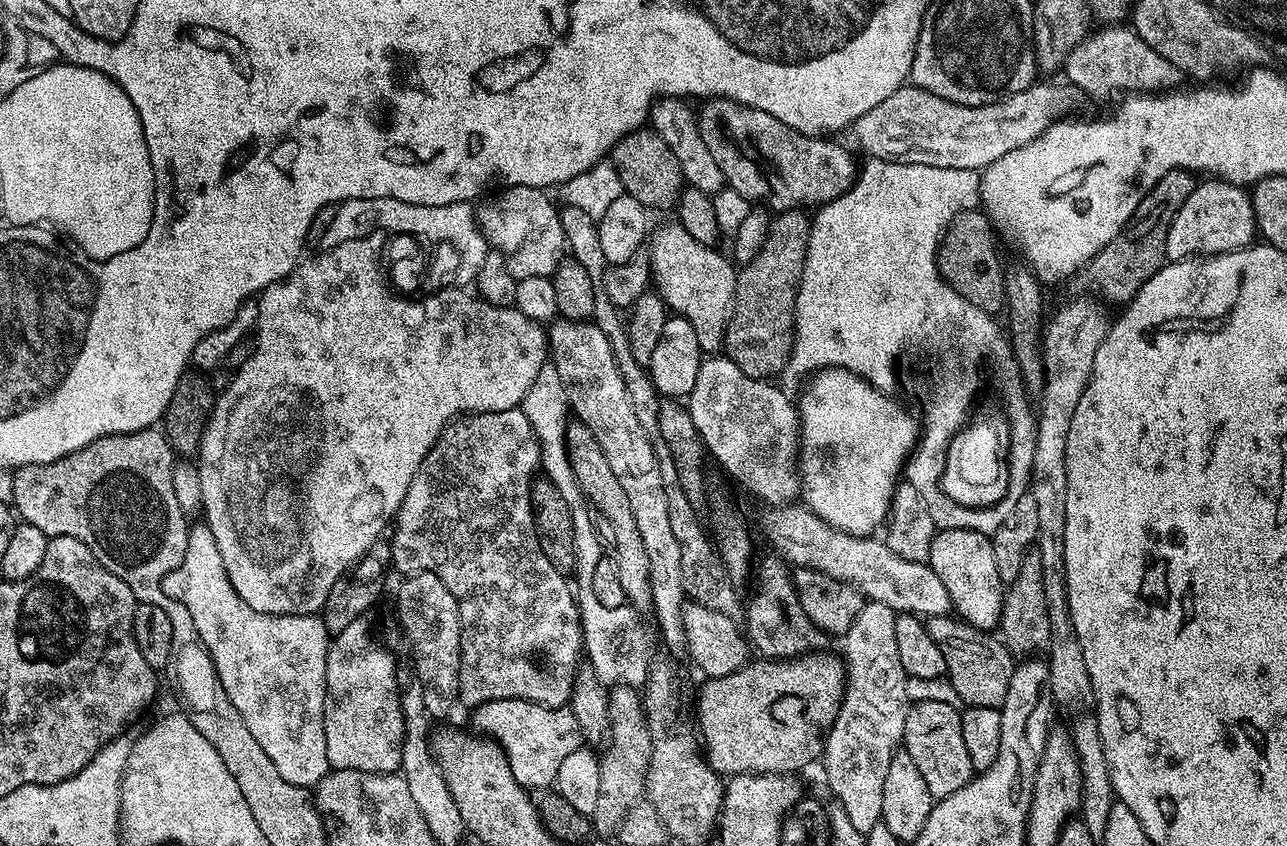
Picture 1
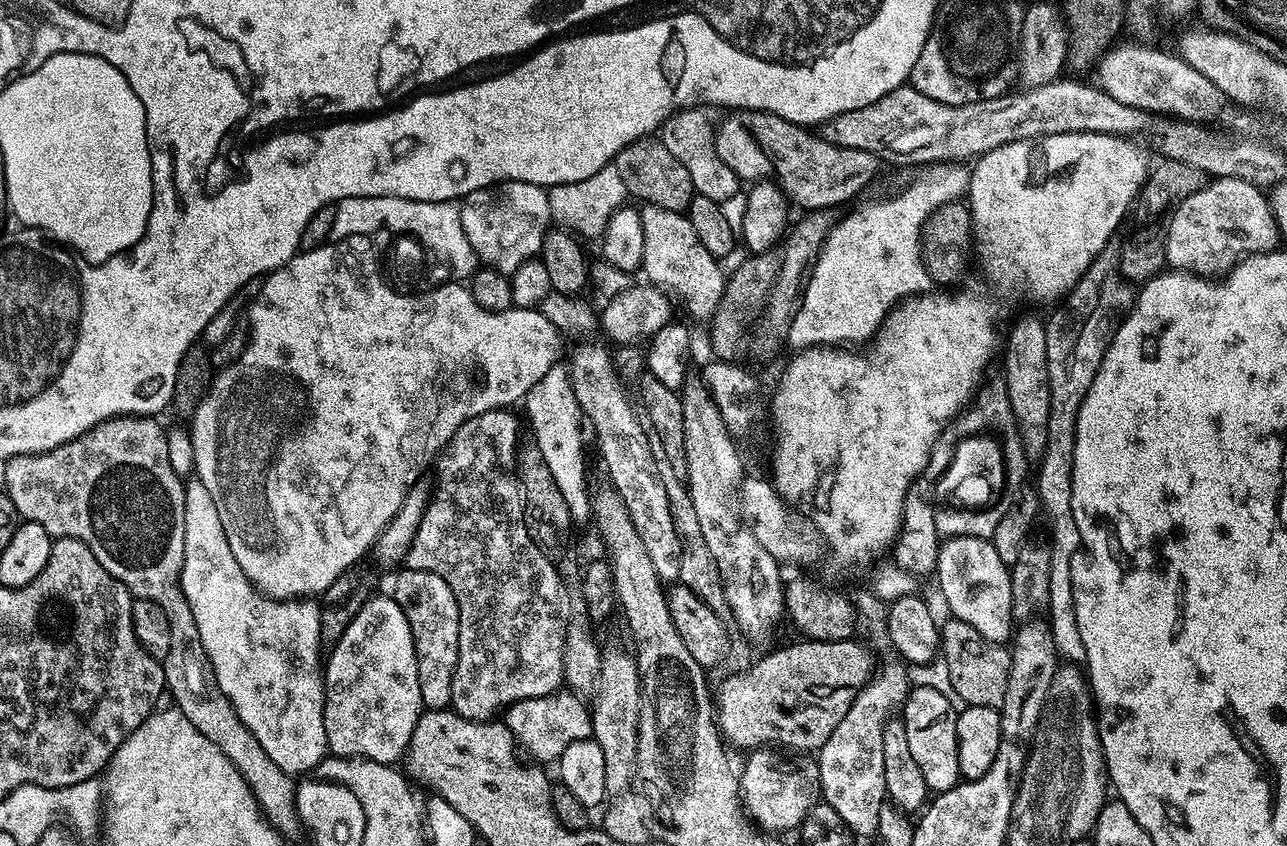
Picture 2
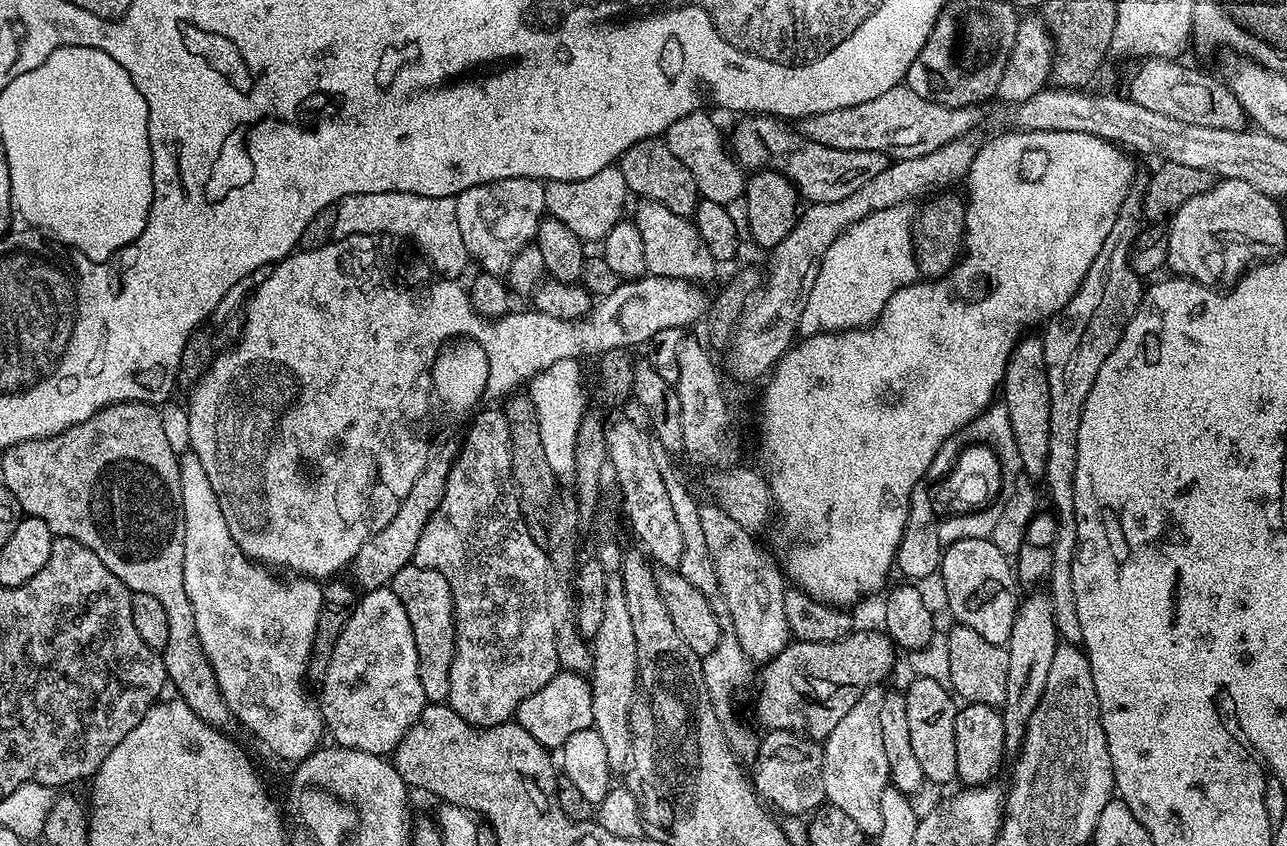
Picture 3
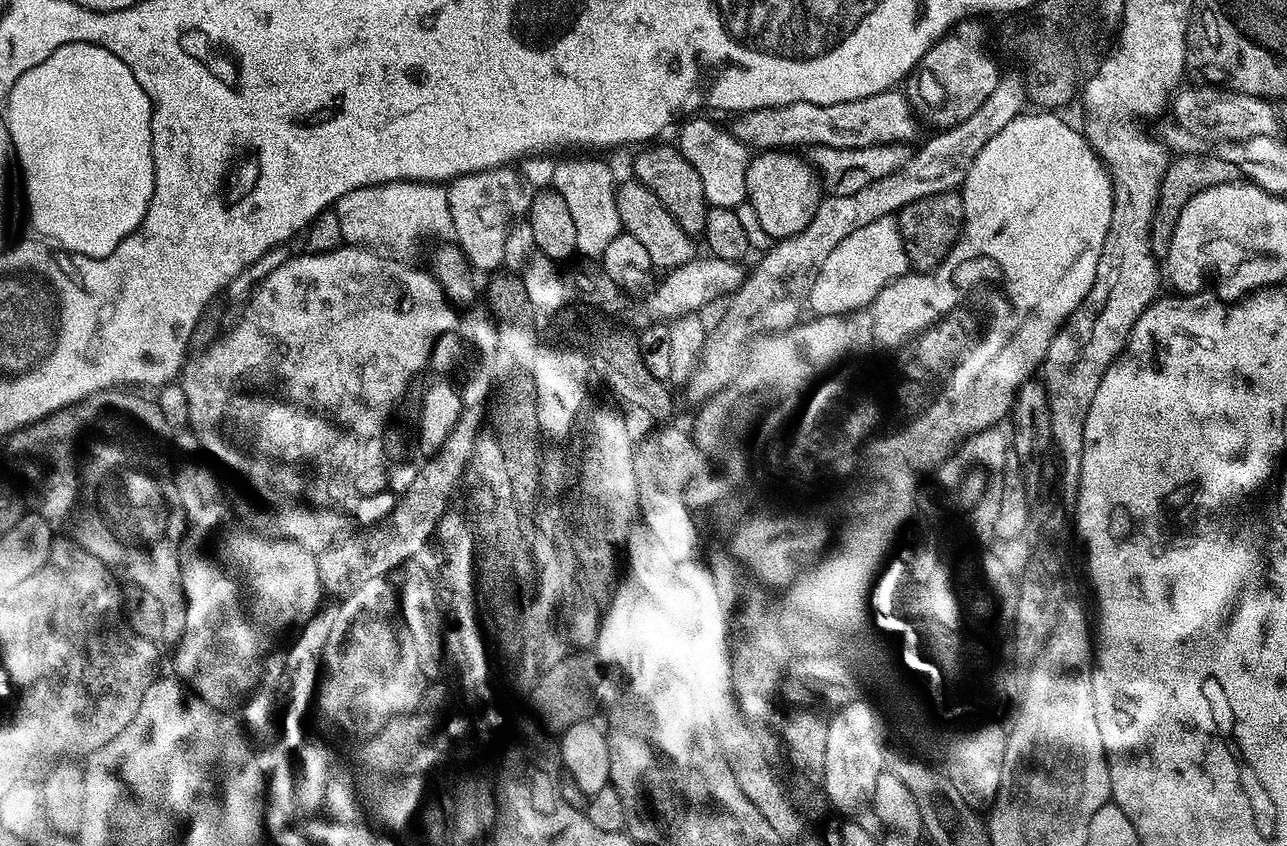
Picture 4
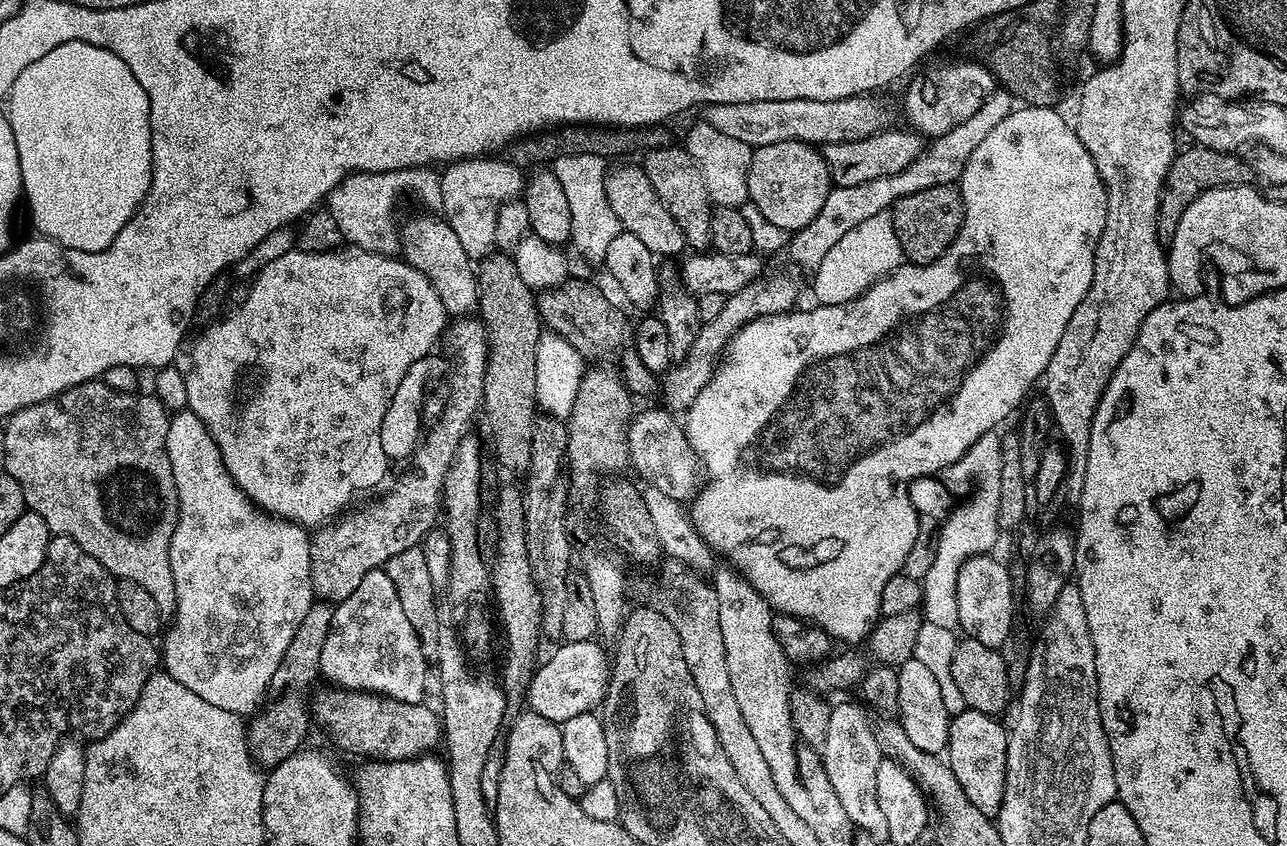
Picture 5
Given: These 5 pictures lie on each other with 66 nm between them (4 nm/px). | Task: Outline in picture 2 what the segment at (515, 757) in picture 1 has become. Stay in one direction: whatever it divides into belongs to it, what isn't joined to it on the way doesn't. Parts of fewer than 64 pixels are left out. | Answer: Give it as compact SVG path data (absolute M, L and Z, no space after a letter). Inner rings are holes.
M559 690L544 697L514 701L502 716L503 723L516 737L517 745L536 760L559 761L570 742L586 740L592 736L592 713L589 705L569 690Z

